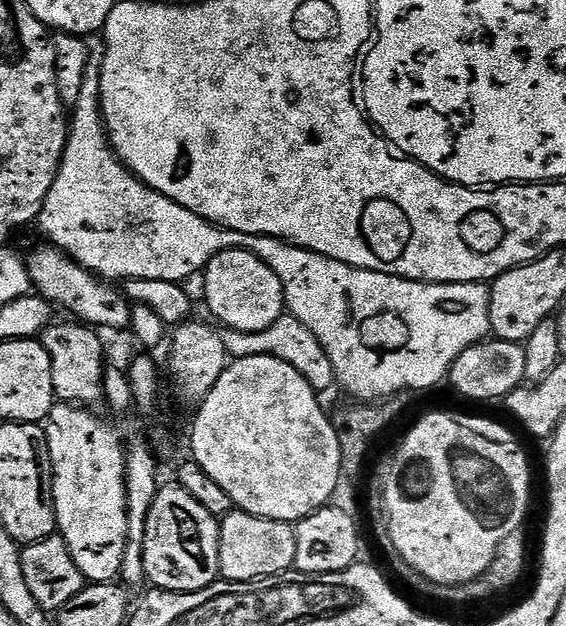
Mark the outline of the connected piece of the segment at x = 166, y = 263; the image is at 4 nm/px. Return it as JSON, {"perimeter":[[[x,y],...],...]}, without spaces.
{"perimeter":[[[92,36],[87,39],[88,46],[88,63],[85,68],[85,76],[82,80],[82,90],[78,95],[76,106],[71,107],[70,121],[68,124],[68,143],[64,149],[64,158],[60,162],[60,170],[56,174],[56,179],[52,181],[50,192],[46,196],[44,203],[40,205],[38,215],[38,227],[45,234],[47,241],[56,249],[64,251],[69,258],[73,258],[79,266],[84,266],[94,274],[100,275],[105,280],[127,280],[129,278],[141,278],[142,280],[166,280],[167,282],[183,283],[184,278],[188,278],[191,274],[199,275],[207,266],[209,260],[215,254],[219,254],[221,250],[249,250],[254,256],[258,256],[267,264],[274,272],[274,276],[278,276],[278,280],[282,280],[282,288],[284,289],[284,304],[287,313],[291,317],[296,318],[302,324],[306,324],[306,328],[310,328],[310,332],[314,332],[314,336],[318,340],[318,344],[322,344],[322,348],[326,352],[326,356],[330,360],[330,364],[336,373],[336,382],[344,390],[349,390],[353,394],[353,399],[362,402],[374,402],[391,398],[393,394],[401,392],[413,392],[412,390],[428,390],[431,386],[436,386],[441,381],[445,381],[446,375],[452,369],[452,364],[456,357],[466,348],[470,348],[475,342],[483,342],[489,337],[492,325],[490,324],[490,308],[488,307],[489,287],[482,282],[411,282],[409,278],[400,278],[396,274],[383,274],[382,272],[374,272],[373,270],[363,270],[362,268],[354,268],[350,264],[342,264],[333,258],[327,258],[321,254],[316,254],[312,250],[304,250],[300,246],[291,246],[289,242],[284,242],[280,238],[271,238],[265,234],[243,234],[242,232],[234,232],[233,230],[221,229],[215,226],[213,222],[207,222],[202,216],[198,216],[194,212],[190,212],[190,208],[182,208],[182,204],[178,204],[174,200],[170,200],[166,196],[162,196],[162,192],[158,192],[154,188],[150,188],[137,178],[123,162],[116,156],[116,151],[112,149],[112,143],[108,141],[106,127],[102,117],[100,108],[100,64],[104,60],[104,44],[99,37]]]}

